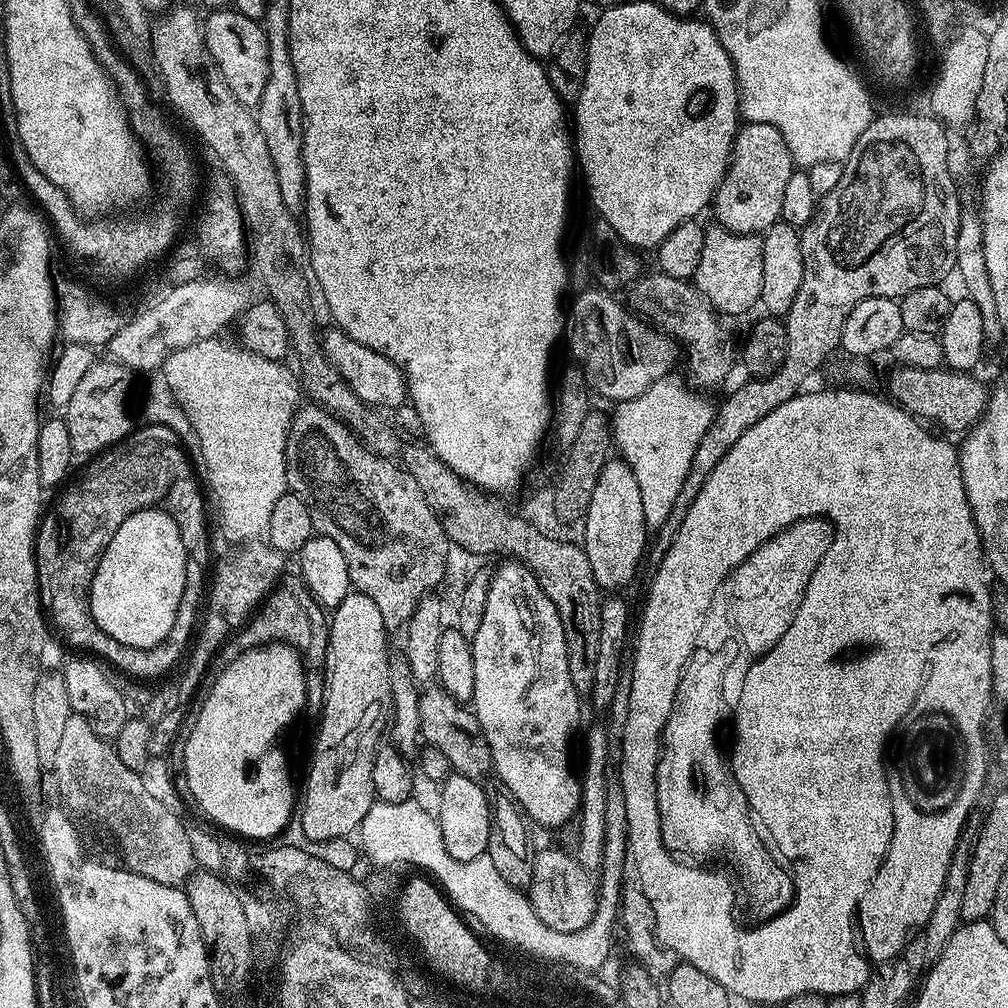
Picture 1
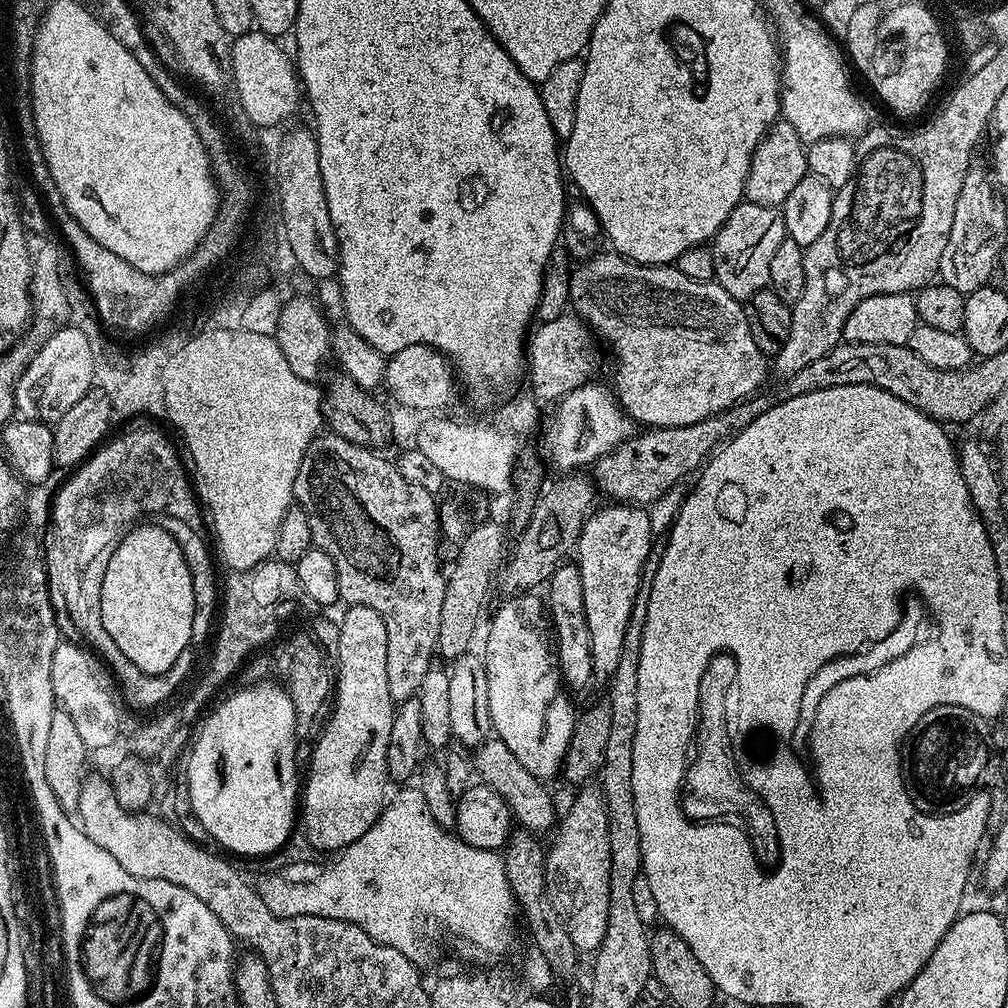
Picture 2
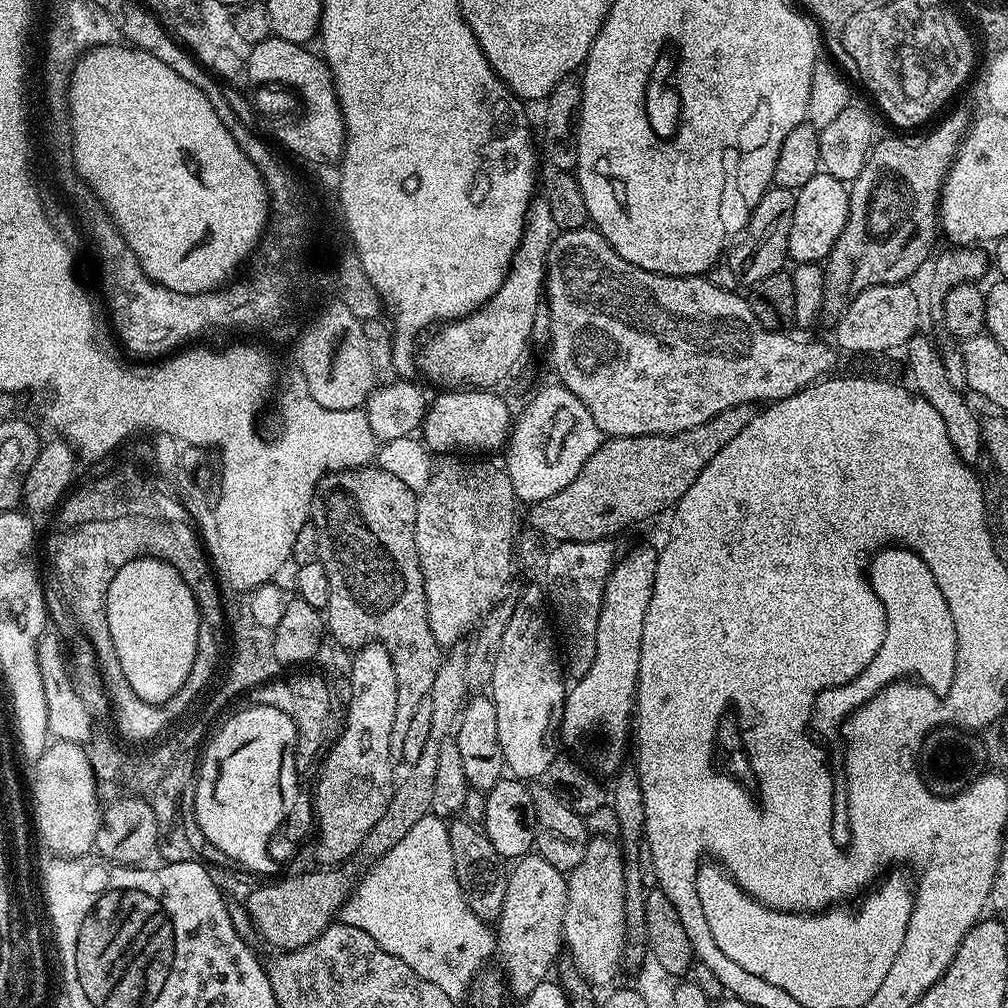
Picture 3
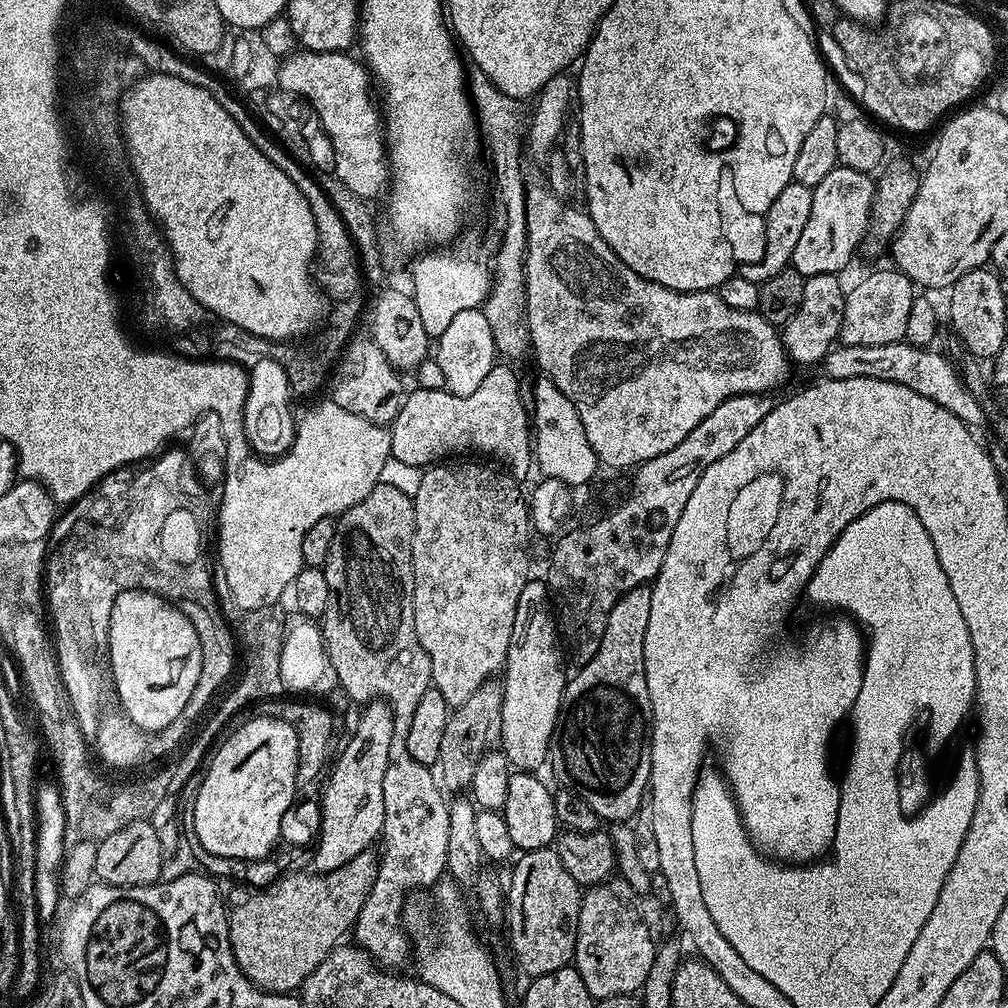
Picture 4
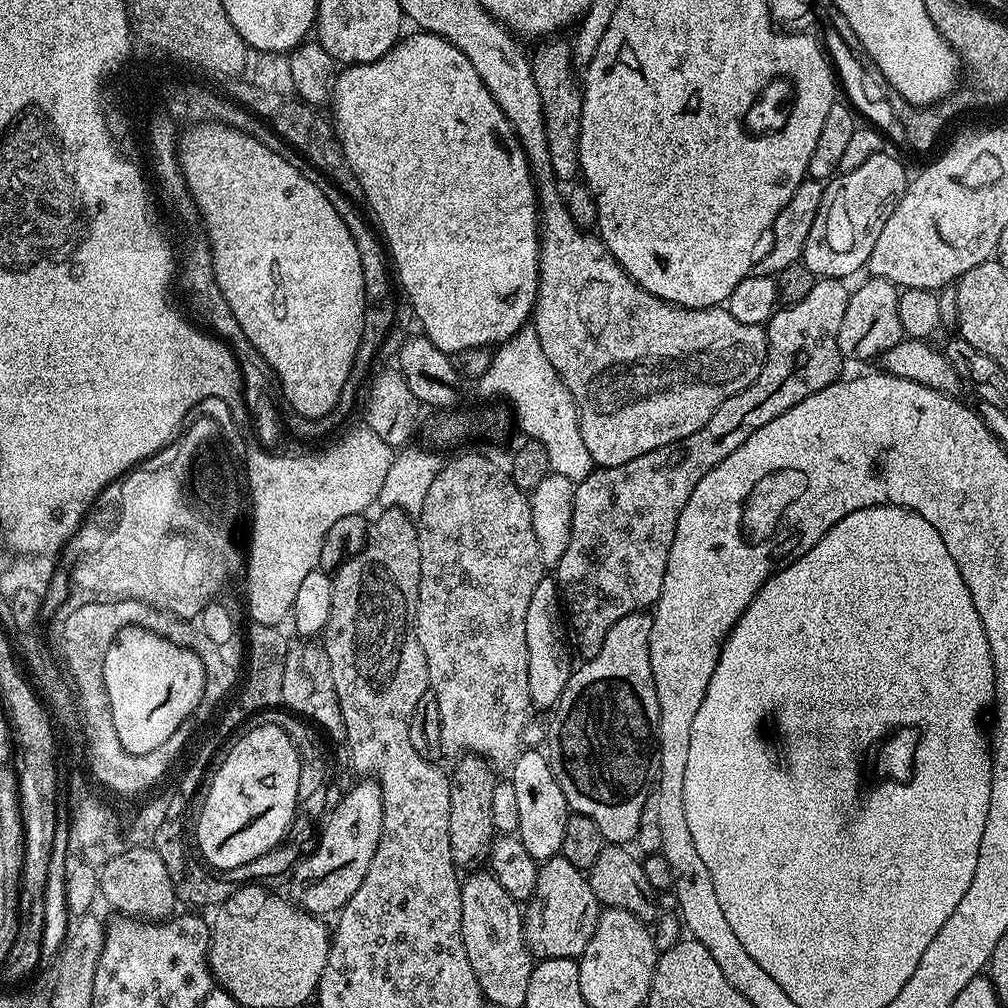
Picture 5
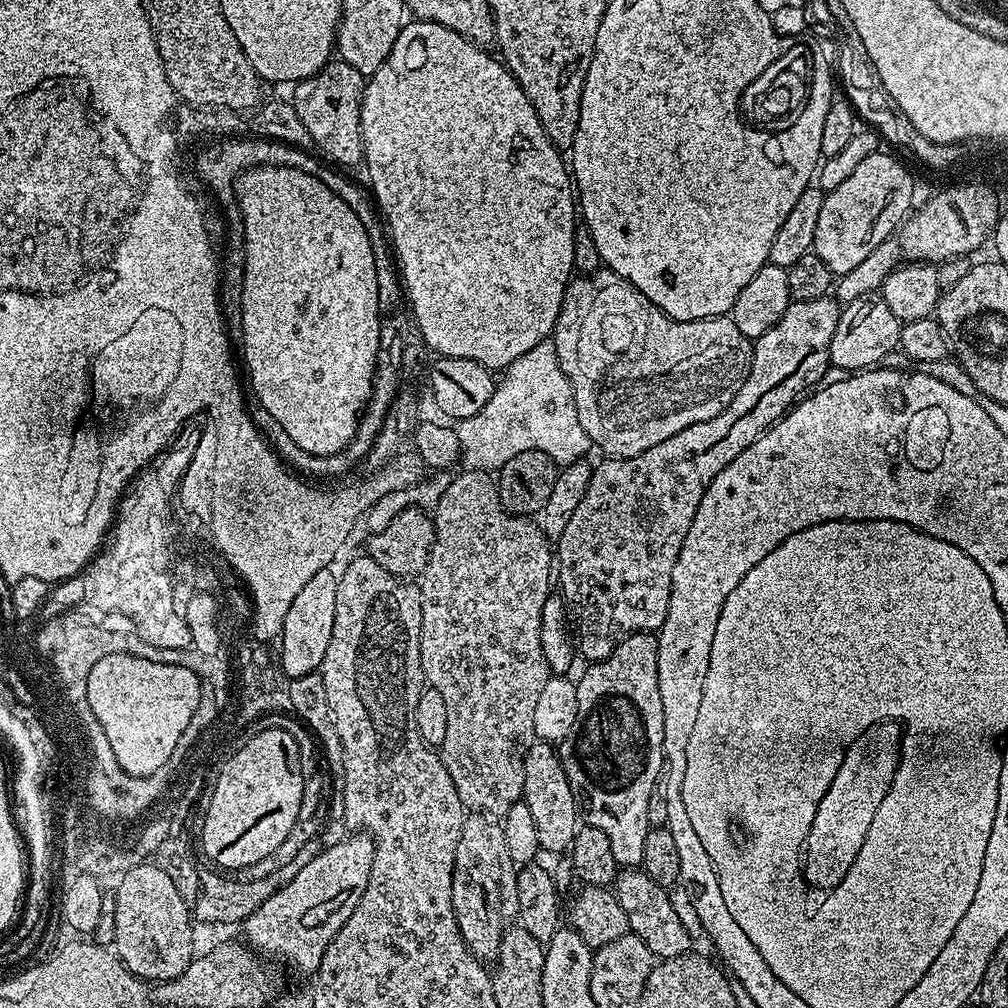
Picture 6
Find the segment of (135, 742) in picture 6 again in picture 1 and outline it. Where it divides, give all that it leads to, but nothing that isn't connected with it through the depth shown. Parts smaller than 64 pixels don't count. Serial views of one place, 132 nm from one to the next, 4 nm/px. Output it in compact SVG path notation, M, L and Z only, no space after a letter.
M146 508L130 514L122 522L122 526L118 526L118 534L110 538L110 546L106 546L92 579L90 610L94 622L111 640L122 642L131 648L147 650L158 647L174 626L178 602L181 602L183 588L186 586L186 564L186 550L170 514L164 513L160 508Z

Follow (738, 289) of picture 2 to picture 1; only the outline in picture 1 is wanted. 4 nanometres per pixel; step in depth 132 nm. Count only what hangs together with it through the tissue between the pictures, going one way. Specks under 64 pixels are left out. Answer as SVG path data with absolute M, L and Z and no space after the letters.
M719 226L705 227L702 262L698 262L694 283L717 313L725 317L740 316L752 307L755 309L762 294L761 237L746 232L731 232Z

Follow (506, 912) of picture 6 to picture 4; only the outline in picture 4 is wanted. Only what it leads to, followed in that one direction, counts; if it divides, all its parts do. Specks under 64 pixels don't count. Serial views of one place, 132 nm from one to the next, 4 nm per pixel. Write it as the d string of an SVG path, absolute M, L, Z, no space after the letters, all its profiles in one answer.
M490 678L464 704L459 705L449 715L446 722L446 731L442 733L442 754L438 765L438 776L443 787L449 793L460 794L463 790L471 789L474 769L478 762L493 746L500 744L500 731L502 730L502 702L504 689L495 679Z

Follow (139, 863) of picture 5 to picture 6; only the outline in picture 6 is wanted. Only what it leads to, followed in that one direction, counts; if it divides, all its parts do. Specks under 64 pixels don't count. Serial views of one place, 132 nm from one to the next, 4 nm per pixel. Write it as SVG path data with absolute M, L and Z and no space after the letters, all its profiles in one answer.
M138 868L124 883L115 883L116 914L114 951L129 970L145 982L178 978L190 966L193 918L187 918L177 887L156 868Z

